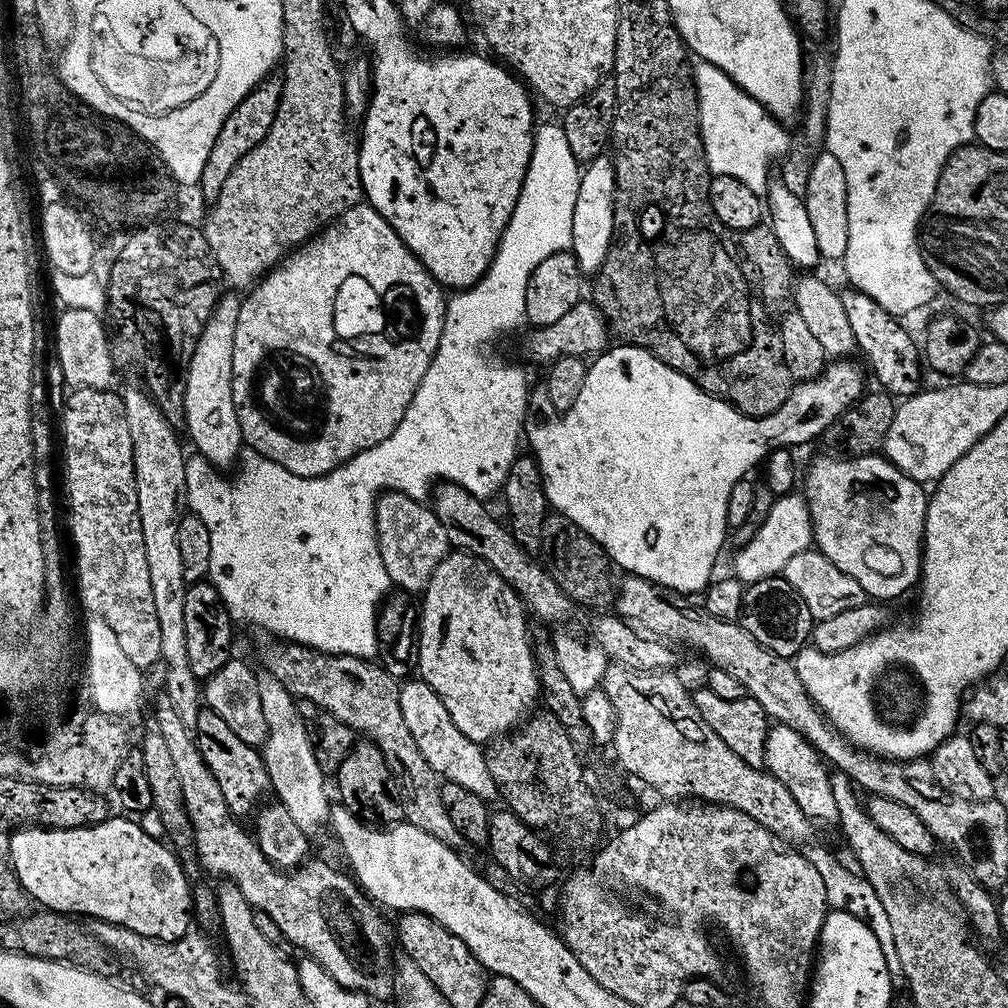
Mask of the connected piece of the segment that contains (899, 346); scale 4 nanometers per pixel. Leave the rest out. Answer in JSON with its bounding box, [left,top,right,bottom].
[840,290,926,398]

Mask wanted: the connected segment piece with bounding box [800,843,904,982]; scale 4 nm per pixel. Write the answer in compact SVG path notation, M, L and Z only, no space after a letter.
M805 843L801 852L807 861L816 869L822 877L822 884L826 889L826 898L831 909L852 914L874 932L878 944L882 949L883 958L886 959L887 973L894 982L903 981L902 964L899 961L898 950L894 947L894 934L891 932L890 918L887 917L886 908L882 906L881 899L870 882L857 871L853 872L846 868L837 858L824 846L820 844Z

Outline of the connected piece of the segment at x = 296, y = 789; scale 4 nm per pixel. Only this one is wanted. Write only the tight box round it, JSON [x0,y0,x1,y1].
[256,671,332,838]

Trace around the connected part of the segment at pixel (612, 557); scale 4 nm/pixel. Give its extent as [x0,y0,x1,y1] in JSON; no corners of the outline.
[522,344,865,594]

